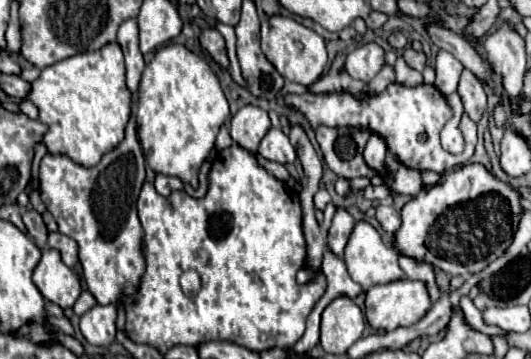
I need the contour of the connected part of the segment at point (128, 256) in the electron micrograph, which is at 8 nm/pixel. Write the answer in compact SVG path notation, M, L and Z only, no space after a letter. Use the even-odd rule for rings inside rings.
M134 117L126 127L124 141L114 151L106 153L102 161L90 169L82 169L80 165L72 163L68 157L52 155L52 153L46 153L40 161L40 187L38 187L40 199L46 205L46 209L54 215L58 223L58 231L72 237L78 243L80 247L78 255L80 255L86 287L90 289L90 293L94 293L100 305L108 305L108 303L118 305L120 301L124 301L124 297L134 295L144 275L144 231L136 213L136 199L146 179L144 165L146 161L136 137Z

